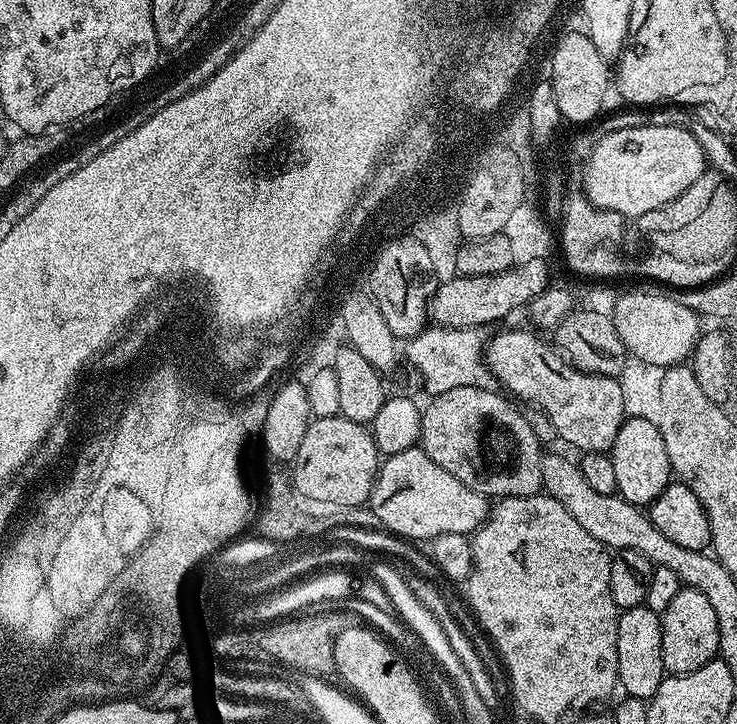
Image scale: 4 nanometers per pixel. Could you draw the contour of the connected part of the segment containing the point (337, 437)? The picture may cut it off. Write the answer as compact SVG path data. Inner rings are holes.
M342 415L330 418L317 416L309 423L306 434L302 434L302 446L298 446L296 458L290 464L290 479L294 486L300 487L302 494L316 496L316 500L324 500L331 504L354 504L358 508L371 501L372 487L381 463L380 451L376 449L371 431L365 425L350 422L350 418Z

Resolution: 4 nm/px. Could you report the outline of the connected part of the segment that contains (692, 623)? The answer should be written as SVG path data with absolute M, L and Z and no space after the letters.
M681 587L680 593L674 597L674 602L666 606L661 615L662 626L662 662L665 673L681 676L690 674L706 662L717 659L720 650L720 631L718 617L714 614L714 606L698 589Z

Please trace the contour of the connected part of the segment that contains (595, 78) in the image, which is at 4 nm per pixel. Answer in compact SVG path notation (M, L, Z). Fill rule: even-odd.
M587 31L568 32L563 36L564 33L555 41L556 49L552 48L550 52L550 83L554 98L558 98L558 110L567 123L569 120L572 124L588 126L605 111L604 99L608 96L608 88L610 92L610 64L608 68L604 61L607 60L605 53L594 46Z

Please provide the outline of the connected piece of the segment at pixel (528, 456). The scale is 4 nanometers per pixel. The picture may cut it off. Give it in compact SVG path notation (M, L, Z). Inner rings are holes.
M458 386L431 397L427 402L429 404L423 405L420 414L422 434L419 447L430 458L434 458L434 462L438 462L442 470L454 474L458 482L466 482L470 490L478 490L478 494L489 498L534 496L543 489L542 445L534 434L527 415L523 411L520 413L515 408L517 405L507 395L490 388Z

